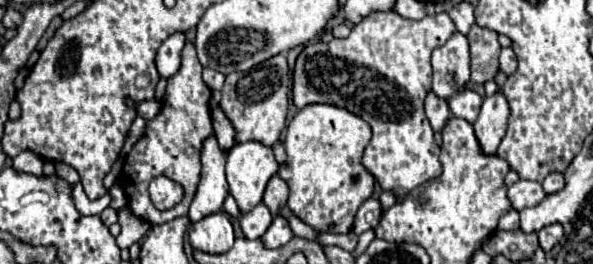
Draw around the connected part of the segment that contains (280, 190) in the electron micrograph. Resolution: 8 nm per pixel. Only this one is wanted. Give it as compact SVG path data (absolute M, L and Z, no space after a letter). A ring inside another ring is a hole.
M275 174L275 176L269 180L267 188L265 188L263 204L269 206L269 210L271 210L273 216L279 216L281 208L287 204L287 196L289 196L289 188L287 188L287 184Z

